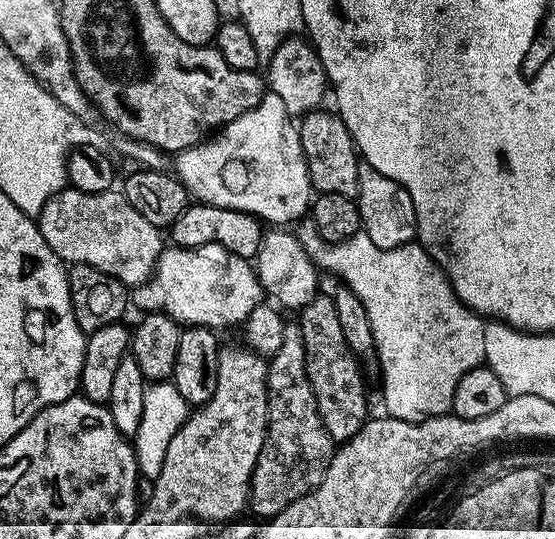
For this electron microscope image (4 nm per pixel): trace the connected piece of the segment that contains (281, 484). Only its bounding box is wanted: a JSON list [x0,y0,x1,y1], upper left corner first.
[249,324,335,520]

